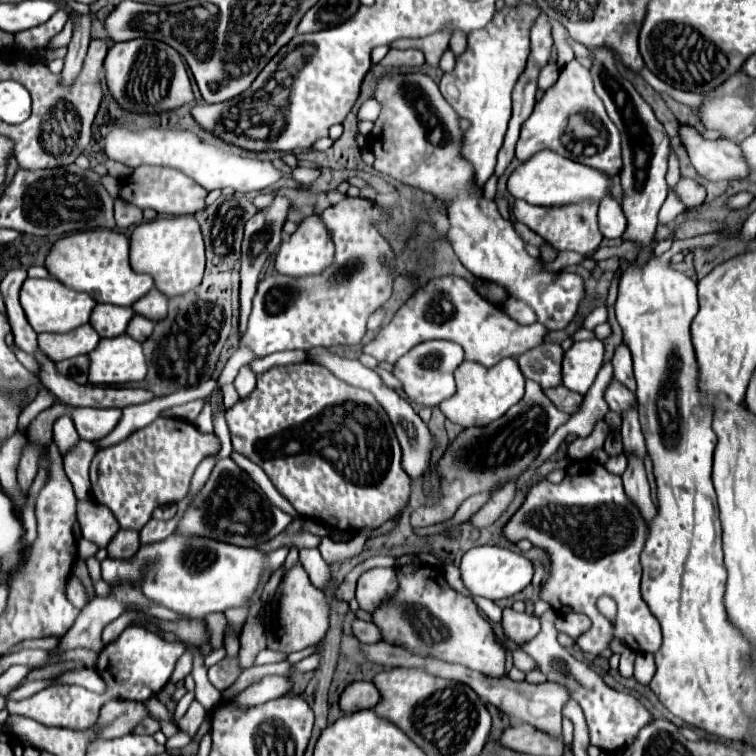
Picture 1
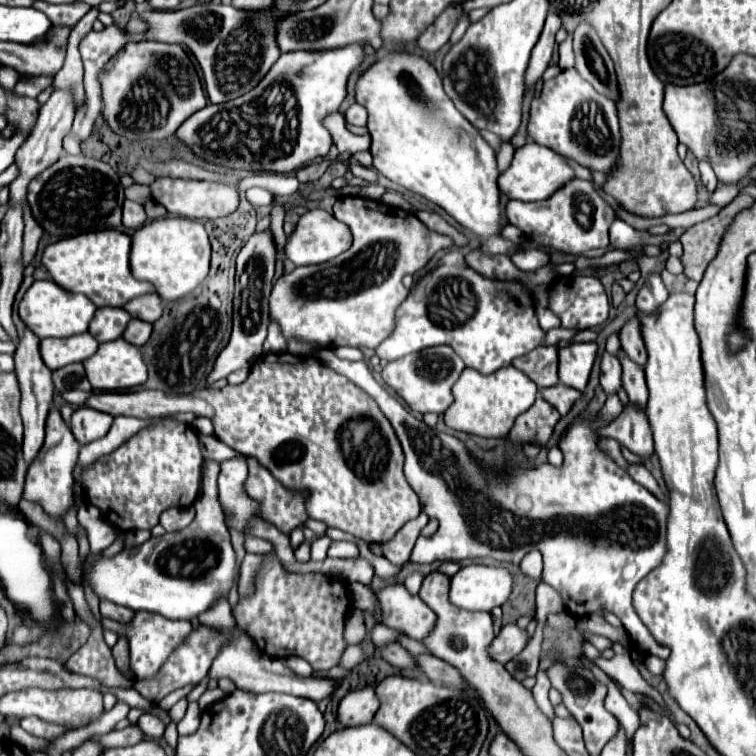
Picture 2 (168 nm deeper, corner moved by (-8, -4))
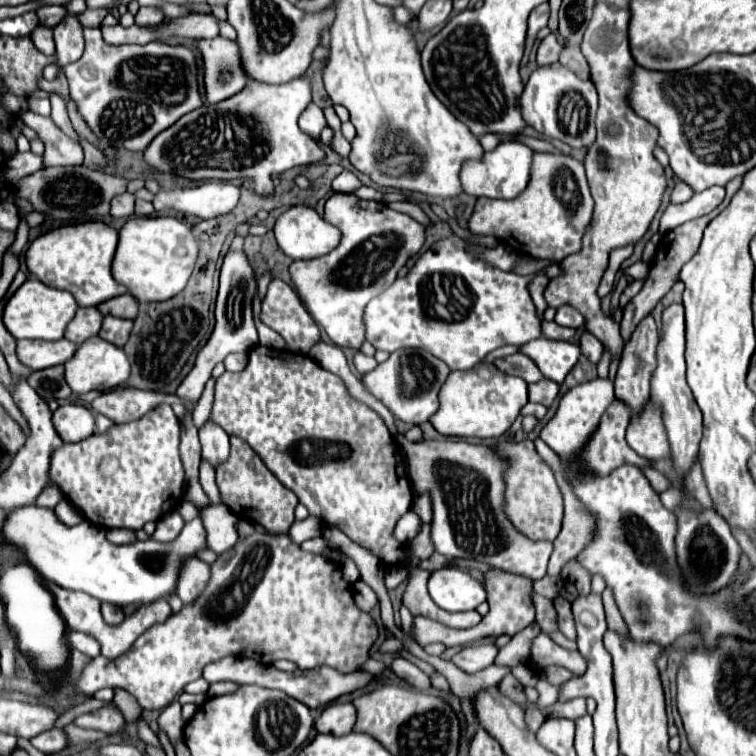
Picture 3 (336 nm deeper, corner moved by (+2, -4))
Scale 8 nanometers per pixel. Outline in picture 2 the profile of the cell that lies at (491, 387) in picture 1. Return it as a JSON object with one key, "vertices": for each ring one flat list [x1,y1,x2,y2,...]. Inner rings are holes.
{"vertices":[[512,365,498,369,492,375,480,375,474,369,464,369,456,381,456,387,452,387,454,403,444,413,444,423,454,431,472,433,478,437,506,437,516,417,530,409,536,393,536,383]]}

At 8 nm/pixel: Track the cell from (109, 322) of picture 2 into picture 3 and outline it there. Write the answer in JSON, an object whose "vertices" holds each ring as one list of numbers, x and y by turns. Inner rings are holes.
{"vertices":[[80,307,78,315,74,315,74,321,70,321,70,327,66,329,66,339,82,345,86,339,100,333,104,315,98,311,98,307]]}

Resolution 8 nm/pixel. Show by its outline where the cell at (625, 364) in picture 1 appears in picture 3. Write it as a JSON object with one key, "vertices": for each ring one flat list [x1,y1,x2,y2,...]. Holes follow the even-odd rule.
{"vertices":[[742,177,732,179,732,181,726,185,726,199,724,199,722,205,718,205,718,209,714,209,710,215,700,217,700,219,694,219,694,221,688,221,688,223,684,223,684,225,680,225,680,227,676,227,676,229,664,233,662,243,660,243,660,249,658,249,658,253,656,253,656,259,654,259,652,265,650,265,650,277,646,279,642,291,640,291,636,297,632,297,630,303,624,307,624,315,622,315,622,321,620,321,620,335,622,335,624,343,630,341,630,335,632,335,632,331,636,329,636,325,642,321,642,317,648,315,648,313,654,309,654,305,656,305,656,303,668,293,668,289,676,283,678,271,682,269,682,265,688,263,688,261,696,255,696,251,698,251,698,247,700,247,700,241,702,241,702,231,704,231,706,225,712,221,712,217,716,217,716,215,730,203,730,199,732,199,734,193,740,189,740,185,742,185]]}

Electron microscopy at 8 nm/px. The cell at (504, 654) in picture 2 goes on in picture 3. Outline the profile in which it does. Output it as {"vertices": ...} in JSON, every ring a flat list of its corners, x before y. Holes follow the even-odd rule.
{"vertices":[[486,641,486,643,476,643,476,645,466,645,462,651,458,651,452,657,452,663,456,667,460,667,466,673,478,673,482,669,486,669,488,665,494,663,498,655,498,647,494,641]]}

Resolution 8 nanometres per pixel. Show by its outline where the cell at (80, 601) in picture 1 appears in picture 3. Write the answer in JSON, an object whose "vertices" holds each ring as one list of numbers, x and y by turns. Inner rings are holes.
{"vertices":[[68,631,66,637,68,637,70,647,82,651,84,655,88,655,88,657,96,657,96,655,100,655,100,643,98,643,92,635,78,633,78,631]]}

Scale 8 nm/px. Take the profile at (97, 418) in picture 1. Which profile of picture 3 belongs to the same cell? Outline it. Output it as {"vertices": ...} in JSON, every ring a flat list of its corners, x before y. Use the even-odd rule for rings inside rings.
{"vertices":[[72,403,60,405,52,415,52,423,64,443,82,441,94,435,96,431,94,413,82,405,72,405]]}

